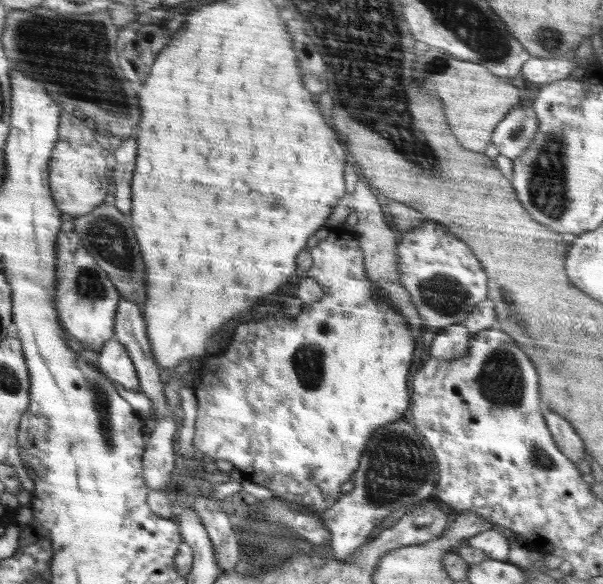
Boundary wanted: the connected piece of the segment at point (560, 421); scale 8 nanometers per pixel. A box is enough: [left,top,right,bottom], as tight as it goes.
[543,413,585,465]

